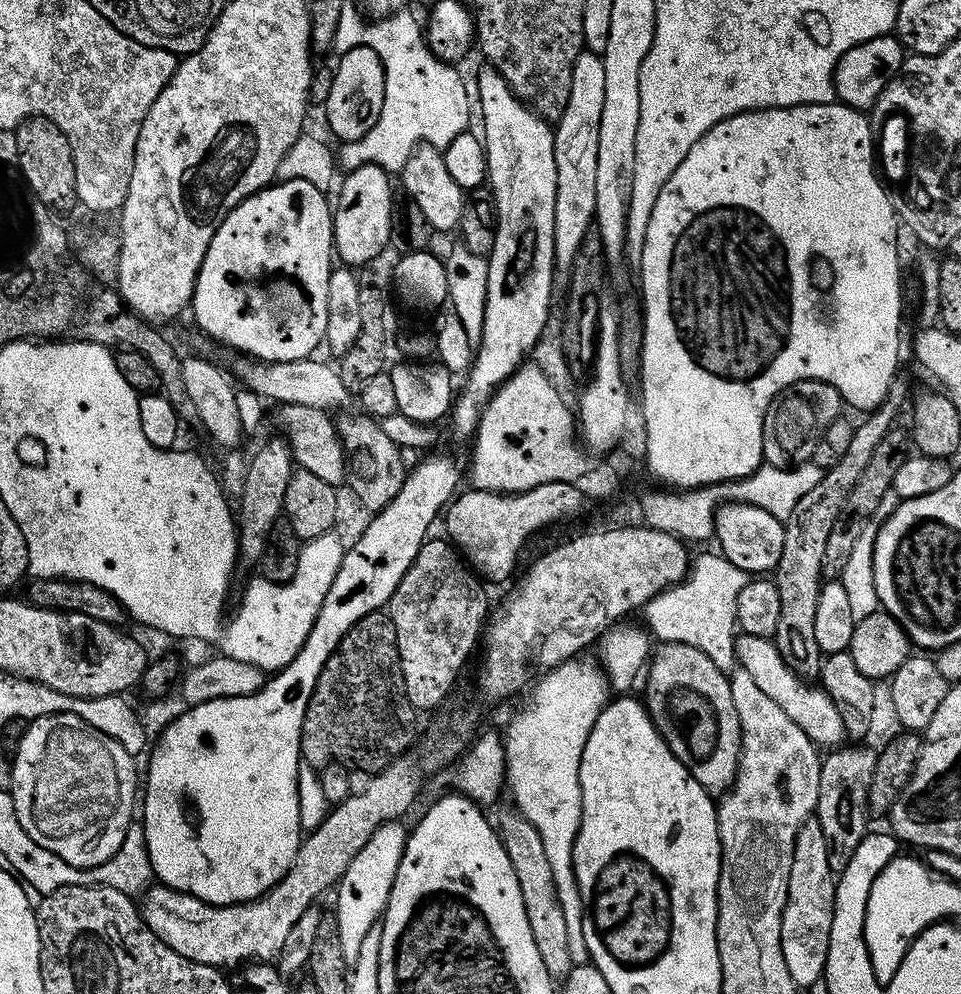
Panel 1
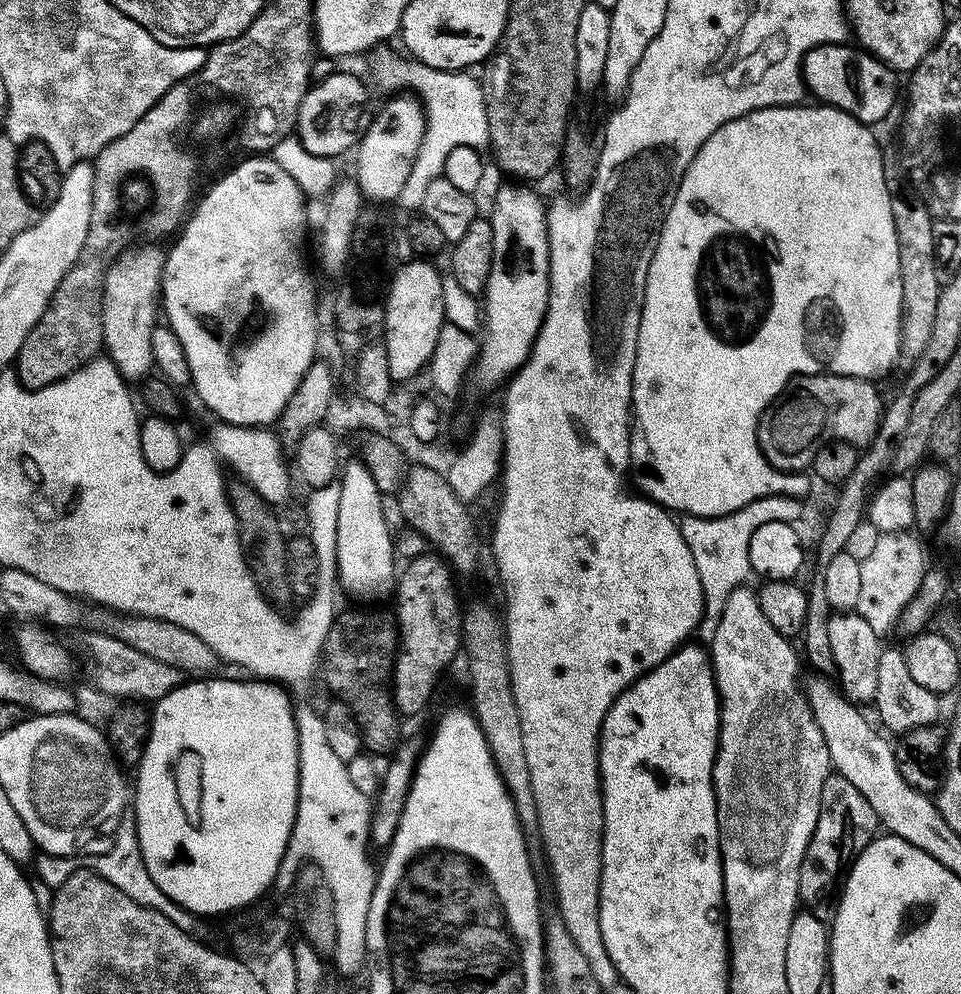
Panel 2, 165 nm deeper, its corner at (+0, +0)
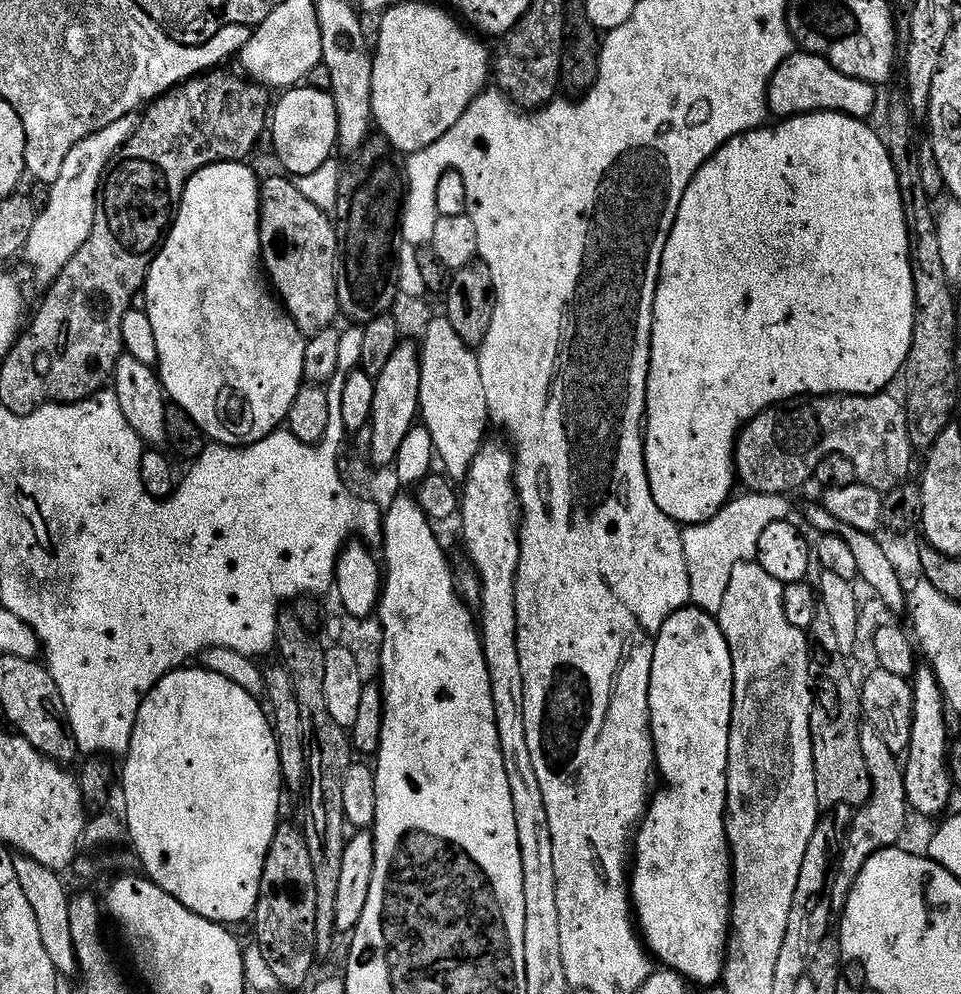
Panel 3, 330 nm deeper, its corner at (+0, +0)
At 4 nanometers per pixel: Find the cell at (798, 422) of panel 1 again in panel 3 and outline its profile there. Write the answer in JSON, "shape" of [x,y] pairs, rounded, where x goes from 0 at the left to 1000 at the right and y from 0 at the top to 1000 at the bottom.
{"shape":[[[920,392],[909,394],[905,398],[894,398],[893,396],[884,396],[883,394],[875,394],[873,396],[842,396],[823,402],[813,402],[811,406],[803,406],[800,410],[793,411],[788,419],[784,419],[766,437],[766,445],[762,452],[765,482],[769,486],[771,483],[775,487],[773,490],[779,495],[810,495],[820,497],[823,491],[828,491],[831,487],[837,487],[840,483],[844,484],[846,482],[849,474],[849,466],[852,463],[857,459],[864,458],[865,455],[873,455],[875,459],[884,461],[884,465],[891,474],[891,482],[894,486],[913,493],[923,493],[931,490],[932,487],[946,482],[947,475],[945,475],[945,470],[949,467],[951,452],[949,450],[949,443],[945,440],[945,416],[941,413],[941,407],[933,399],[931,402],[930,399],[923,398],[924,396]]]}

